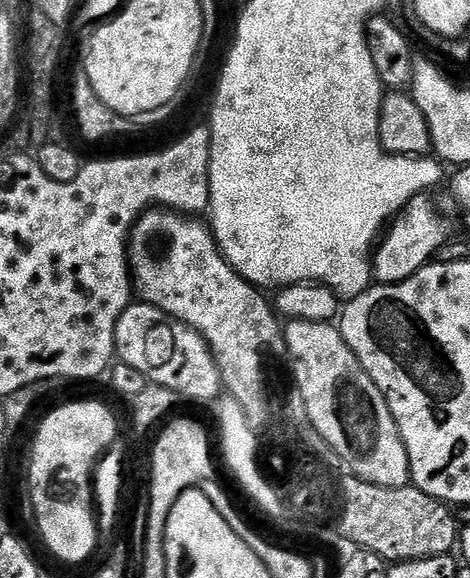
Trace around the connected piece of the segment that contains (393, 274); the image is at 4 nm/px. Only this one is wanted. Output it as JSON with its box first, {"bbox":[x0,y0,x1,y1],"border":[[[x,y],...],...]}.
{"bbox":[374,194,452,284],"border":[[[424,194],[416,196],[391,221],[386,235],[379,241],[374,252],[376,284],[397,284],[410,278],[435,257],[436,251],[443,244],[449,243],[451,236],[448,235],[451,234],[452,228],[448,225],[447,218],[427,200],[428,198]]]}

